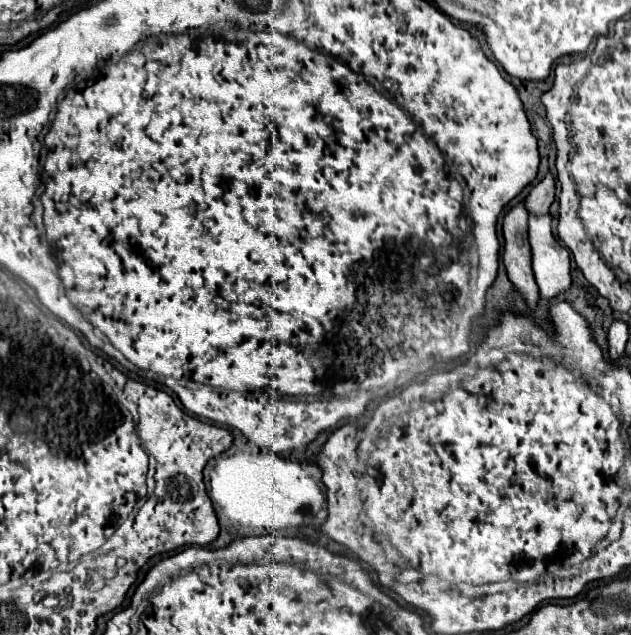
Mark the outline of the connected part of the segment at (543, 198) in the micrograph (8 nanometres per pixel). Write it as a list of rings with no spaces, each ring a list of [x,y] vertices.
[[[548,171],[546,177],[526,197],[528,211],[530,213],[548,213],[548,209],[554,201],[554,195],[556,195],[556,183],[554,183],[554,175]]]

